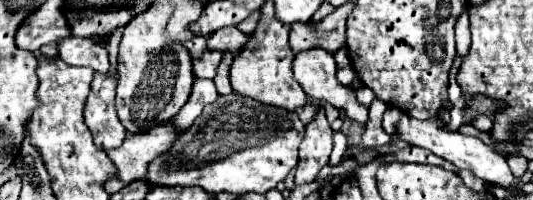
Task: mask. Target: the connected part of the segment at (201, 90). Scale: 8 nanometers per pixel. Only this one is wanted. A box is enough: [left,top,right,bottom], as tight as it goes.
[170,78,218,130]

